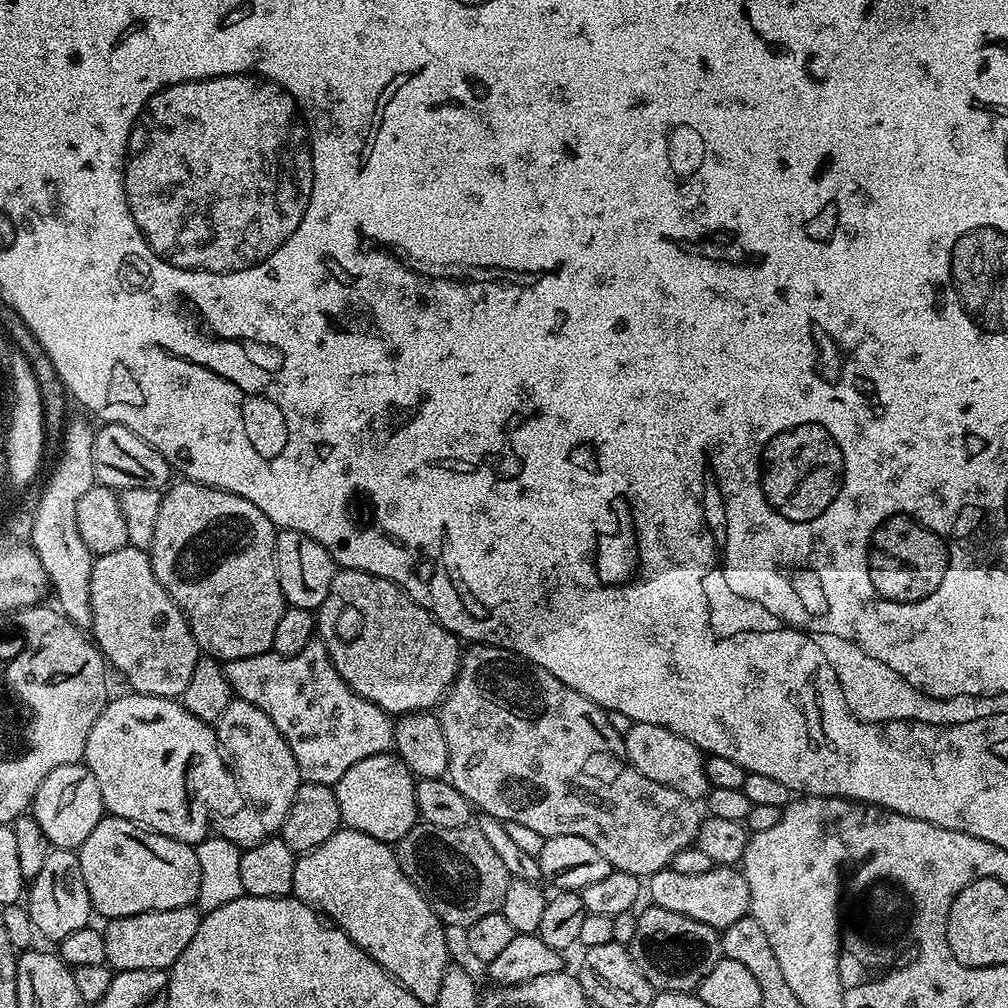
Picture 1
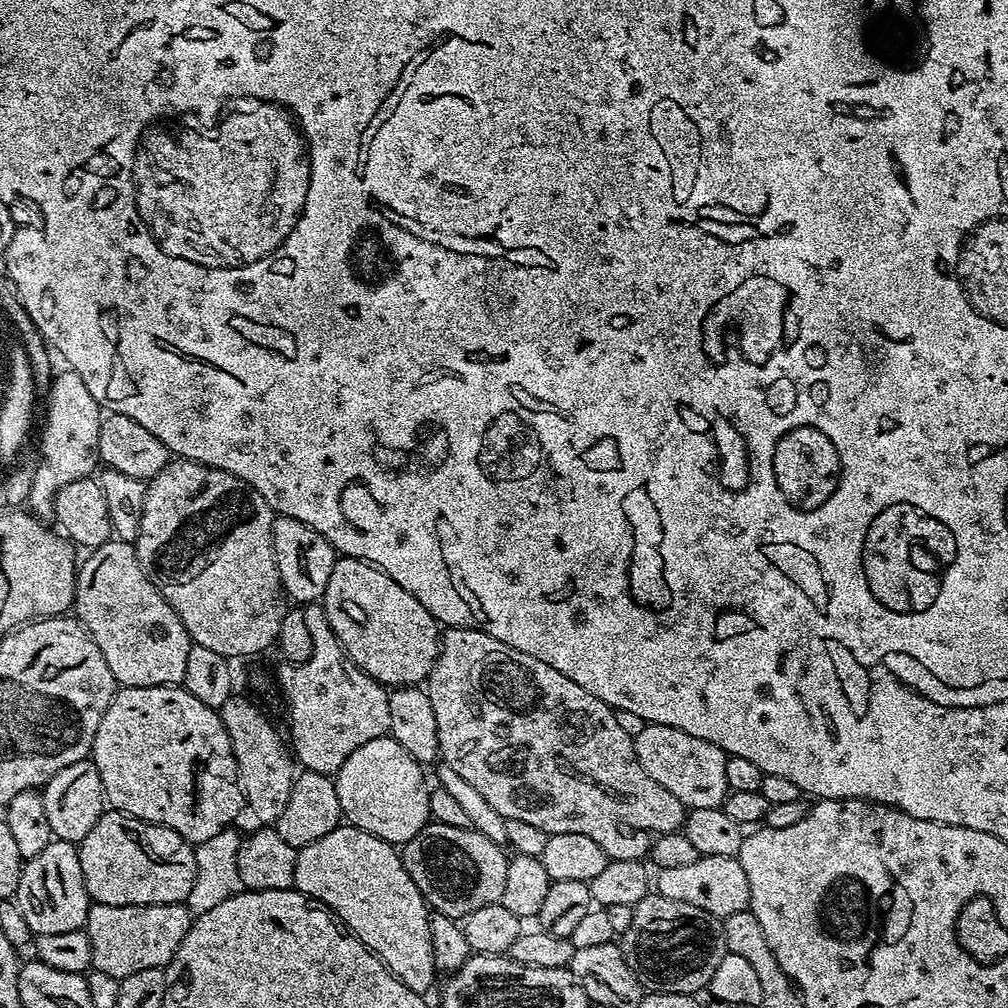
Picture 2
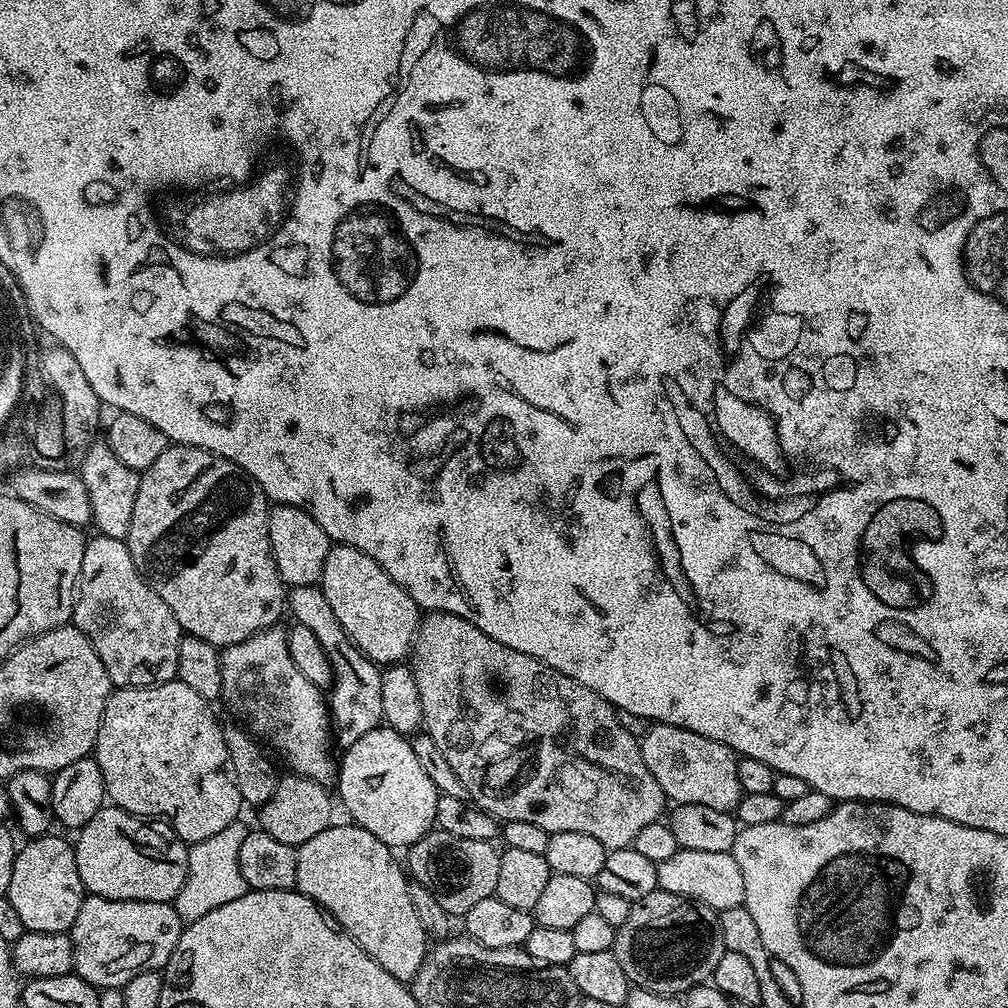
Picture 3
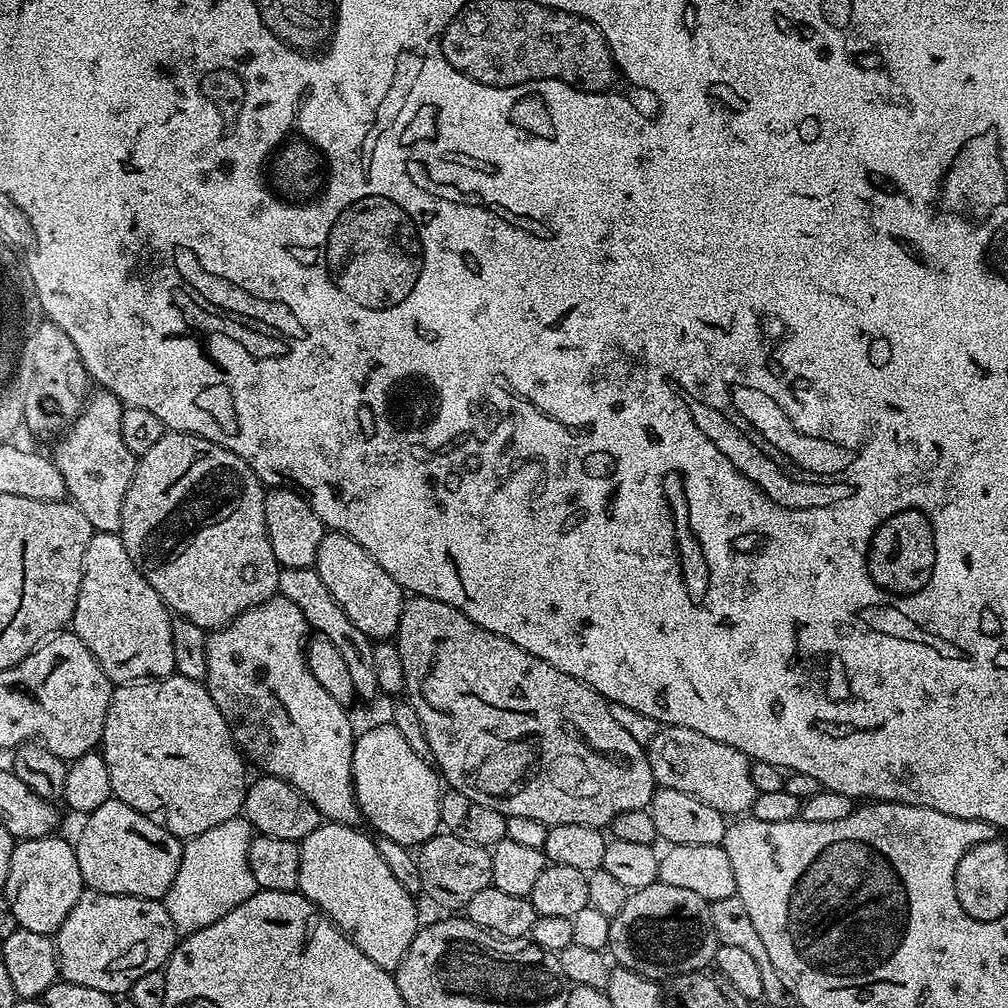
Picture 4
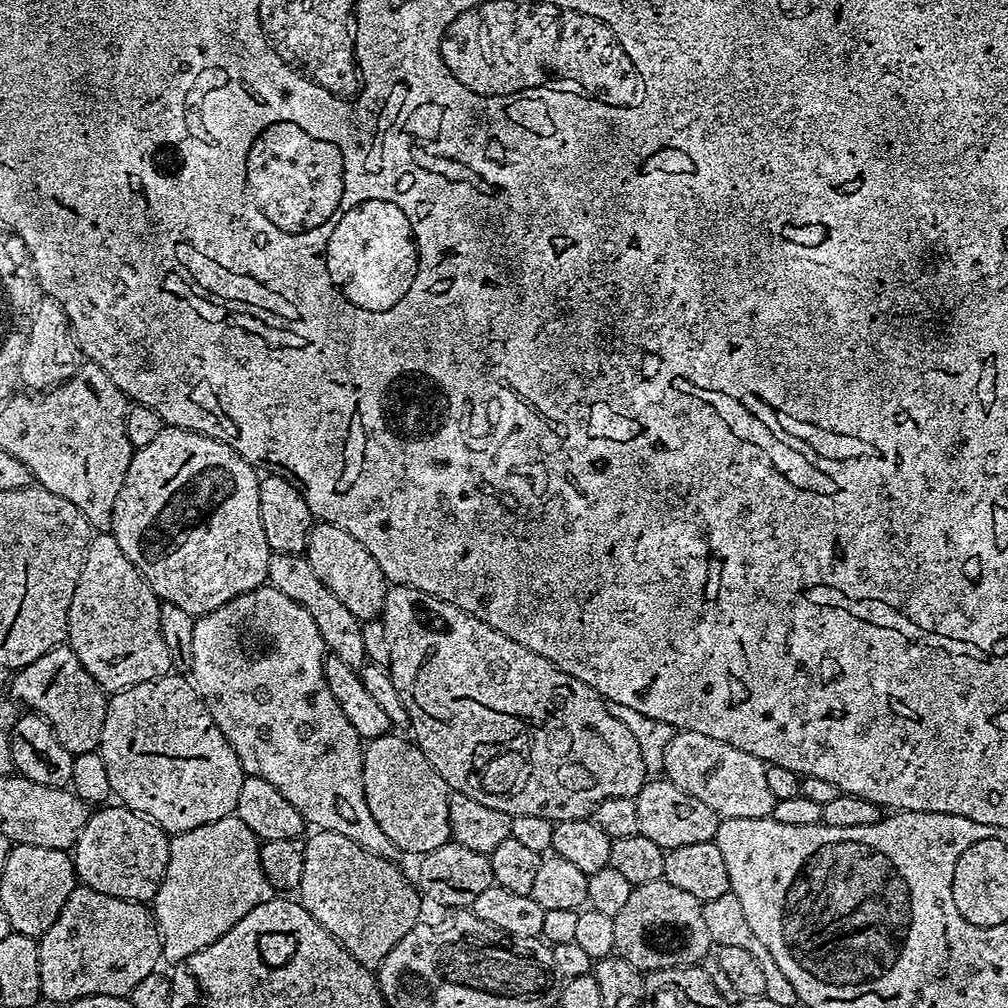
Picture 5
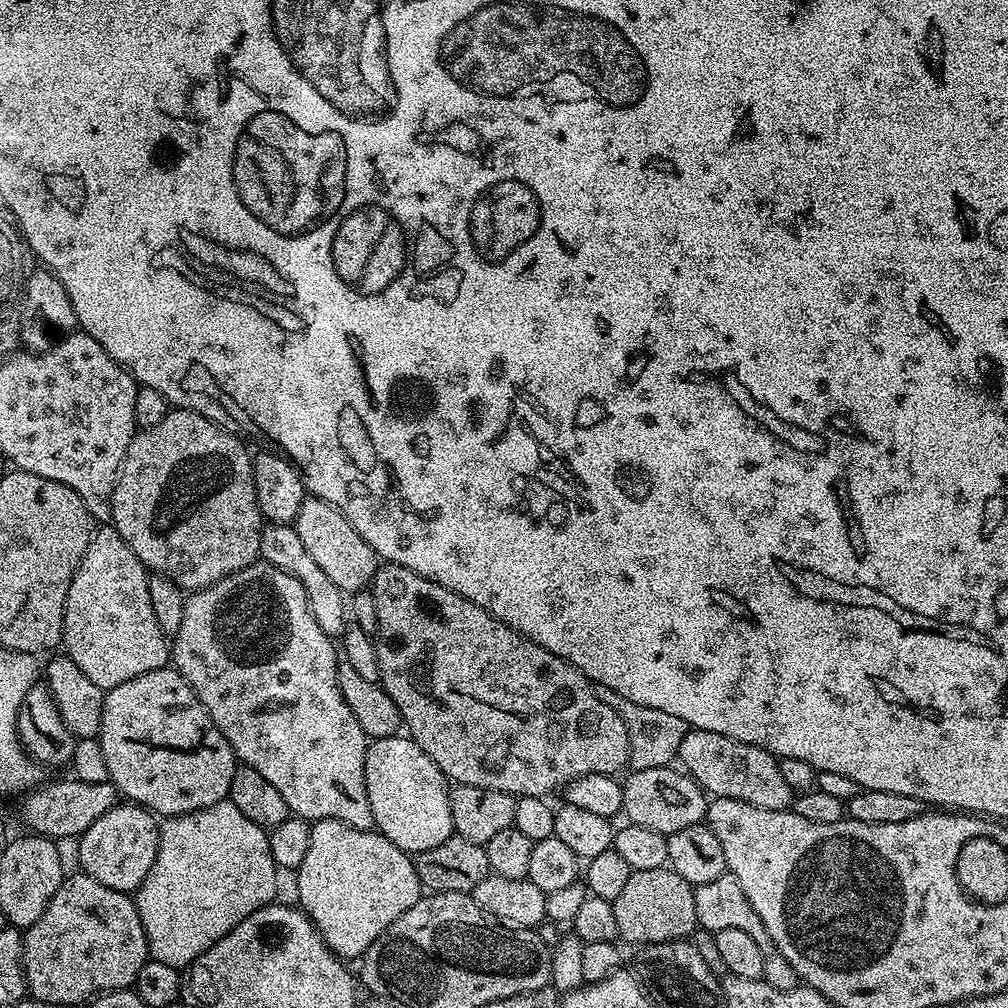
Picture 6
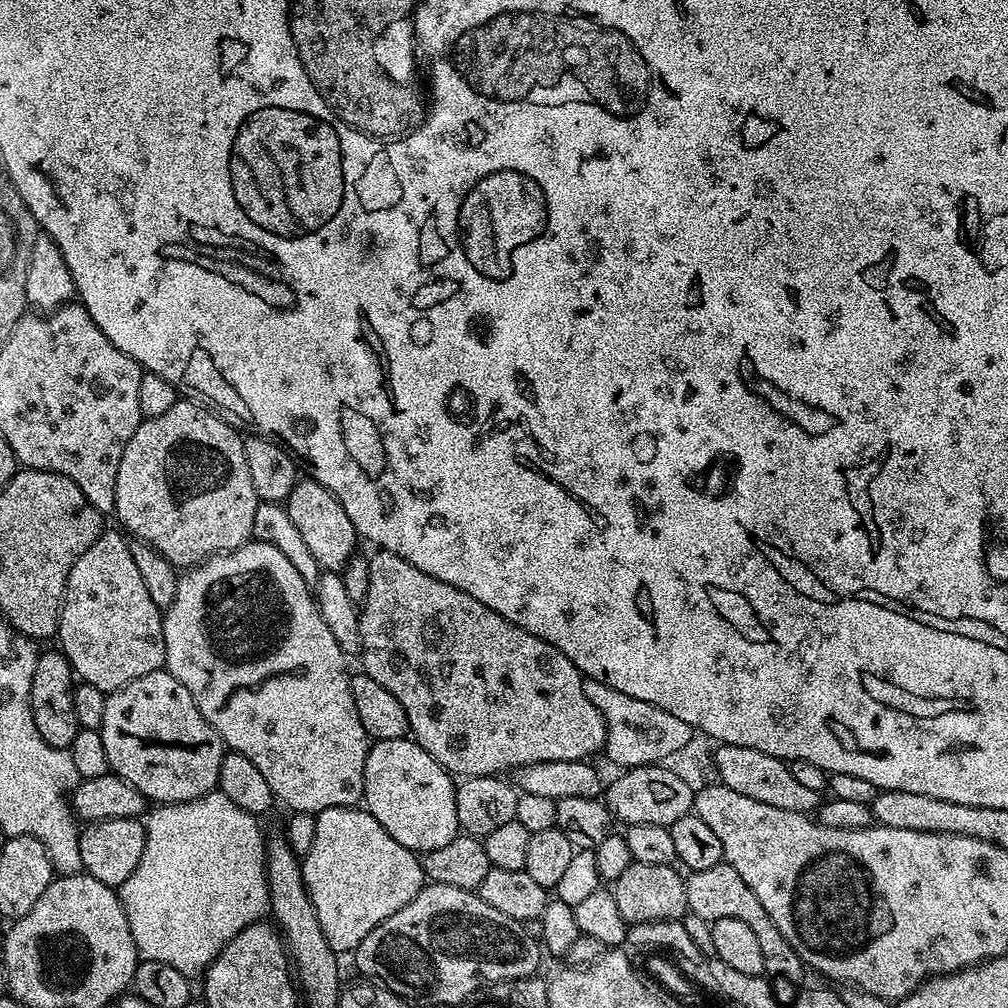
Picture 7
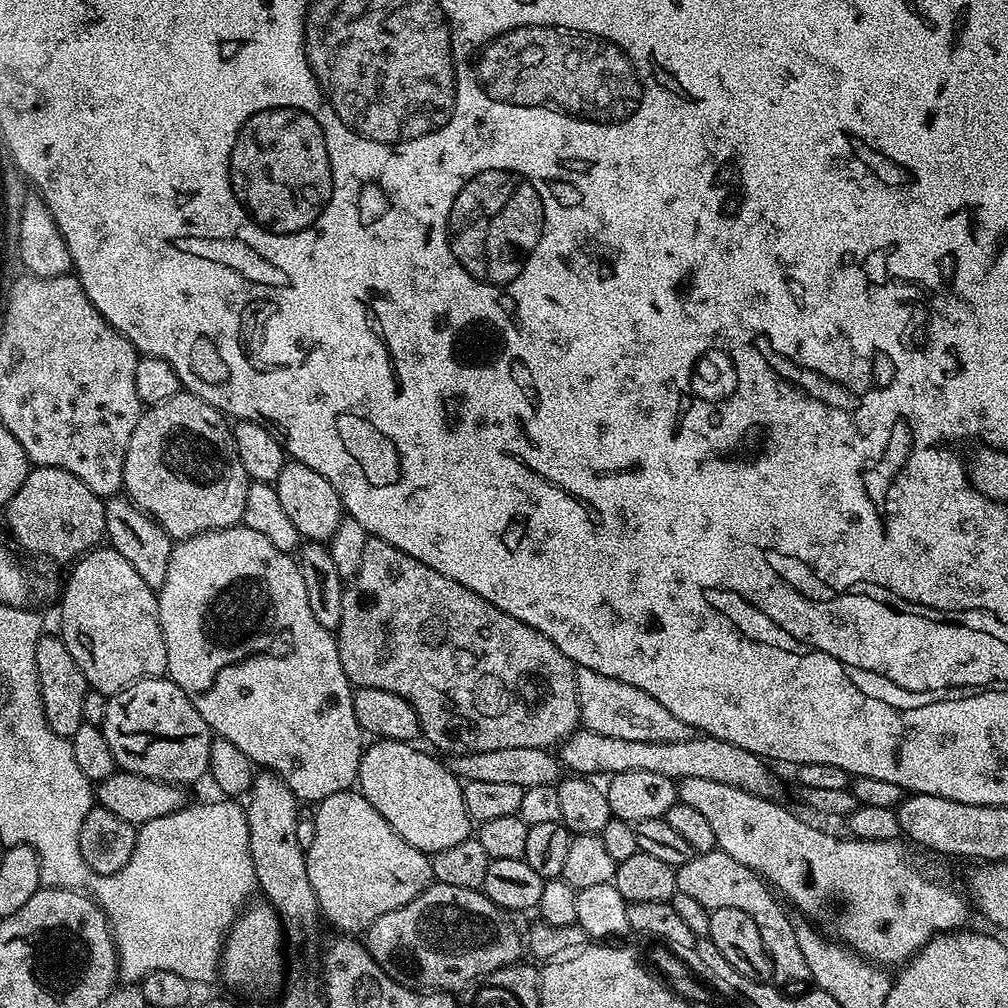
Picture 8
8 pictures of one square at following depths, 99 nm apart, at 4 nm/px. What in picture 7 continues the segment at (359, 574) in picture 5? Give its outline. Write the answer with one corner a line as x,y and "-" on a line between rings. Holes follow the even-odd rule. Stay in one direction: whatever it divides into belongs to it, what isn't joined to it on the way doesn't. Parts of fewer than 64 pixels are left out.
300,478
290,490
286,507
290,519
294,521
294,527
299,531
300,537
305,540
310,554
314,554
321,569
325,572
343,573
350,558
357,555
358,533
354,522
350,522
346,510
342,510
338,498
334,498
334,494
326,490
326,486
322,486
317,480

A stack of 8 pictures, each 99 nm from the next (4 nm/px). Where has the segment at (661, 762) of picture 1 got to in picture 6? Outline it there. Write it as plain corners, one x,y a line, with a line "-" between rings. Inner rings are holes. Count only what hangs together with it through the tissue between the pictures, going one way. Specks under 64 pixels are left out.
701,728
689,730
682,738
678,764
705,793
713,797
734,798
762,810
779,812
793,803
794,793
782,779
777,757
764,748
726,738
717,732
707,732

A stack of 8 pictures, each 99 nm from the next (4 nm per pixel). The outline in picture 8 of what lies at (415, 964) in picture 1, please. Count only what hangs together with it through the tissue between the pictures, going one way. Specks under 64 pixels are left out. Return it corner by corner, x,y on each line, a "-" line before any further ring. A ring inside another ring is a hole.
359,791
330,794
315,808
314,842
306,850
306,874
310,874
321,917
340,931
337,933
363,933
382,914
406,906
433,883
431,859
396,833

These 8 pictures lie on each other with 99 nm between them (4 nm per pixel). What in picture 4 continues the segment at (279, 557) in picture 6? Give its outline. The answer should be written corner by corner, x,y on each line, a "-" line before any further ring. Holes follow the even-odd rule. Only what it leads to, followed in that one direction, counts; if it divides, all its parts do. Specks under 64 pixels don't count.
315,567
311,568
281,568
279,595
285,596
306,618
309,629
313,633
330,638
334,646
338,646
338,654
342,654
342,659
346,661
346,670
350,670
350,678
354,682
354,690
357,697
362,701
368,700
372,695
377,695
376,675
374,674
374,650
373,641
369,640
350,618
346,618
346,610
334,602
330,590
326,590
322,578
318,578

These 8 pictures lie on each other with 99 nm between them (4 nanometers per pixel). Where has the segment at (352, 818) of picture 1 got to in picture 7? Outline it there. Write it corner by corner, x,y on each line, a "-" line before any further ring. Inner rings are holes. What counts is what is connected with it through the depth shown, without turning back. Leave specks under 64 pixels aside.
411,738
377,740
369,747
362,804
390,838
417,854
447,846
460,832
453,777

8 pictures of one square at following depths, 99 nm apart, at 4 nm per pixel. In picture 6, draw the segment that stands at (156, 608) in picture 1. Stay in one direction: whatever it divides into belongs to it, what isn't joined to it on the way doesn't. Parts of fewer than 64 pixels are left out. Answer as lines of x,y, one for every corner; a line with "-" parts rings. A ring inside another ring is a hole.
100,526
93,531
90,546
86,546
86,554
82,554
82,562
76,568
66,594
62,648
74,666
94,682
94,686
105,690
122,686
122,682
130,682
130,678
138,678
169,663
170,640
158,626
158,618
154,618
148,578
143,562
136,557
134,550
130,550
130,546
126,546
115,528

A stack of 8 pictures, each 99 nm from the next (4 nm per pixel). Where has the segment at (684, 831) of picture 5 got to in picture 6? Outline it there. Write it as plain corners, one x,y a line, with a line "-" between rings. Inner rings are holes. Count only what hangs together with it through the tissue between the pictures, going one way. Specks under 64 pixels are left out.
670,766
654,767
631,771
628,778
623,779
623,806
621,811
629,823
646,826
655,832
672,835
686,826
701,823
707,815
707,795
695,780
687,773

